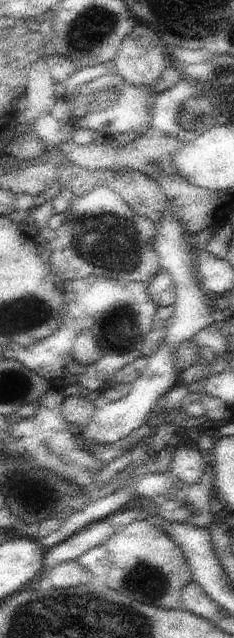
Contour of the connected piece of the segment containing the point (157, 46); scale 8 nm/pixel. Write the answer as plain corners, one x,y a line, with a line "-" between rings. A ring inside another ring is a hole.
137,22
123,39
113,62
126,81
155,87
171,60
162,38
150,26

